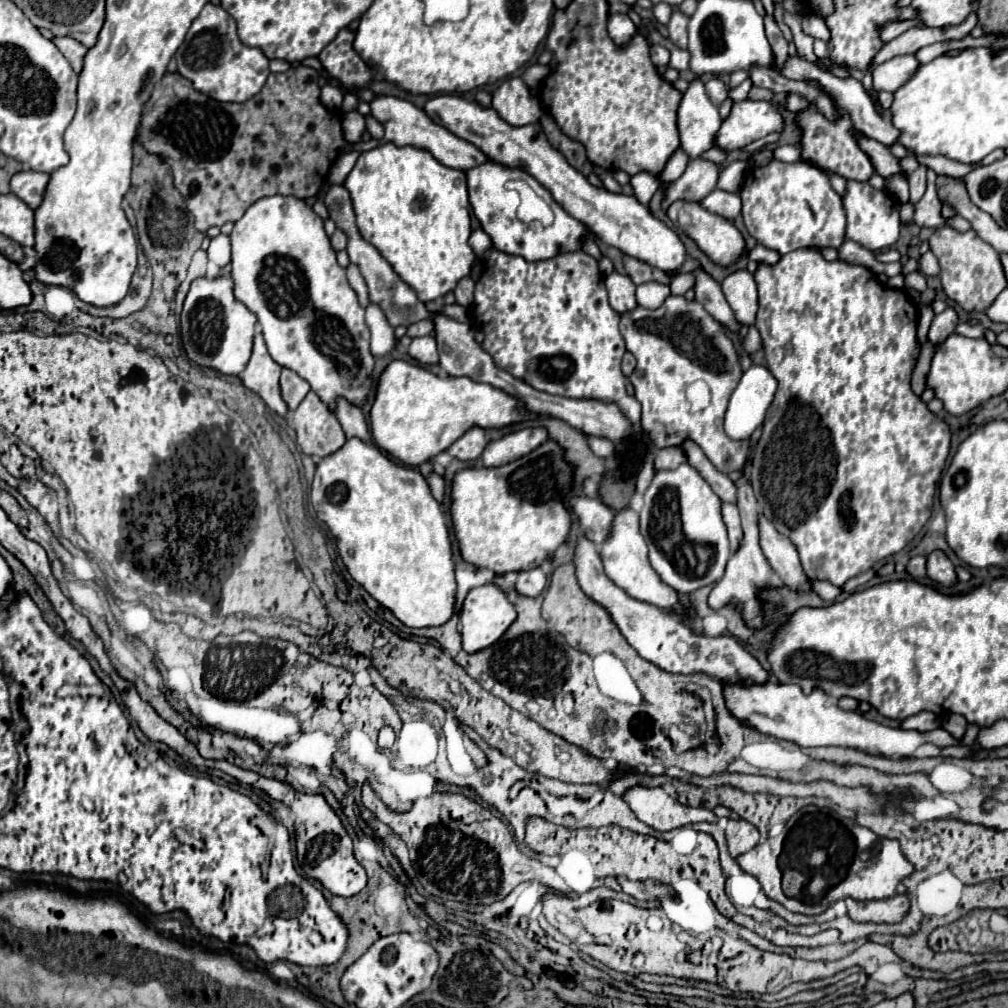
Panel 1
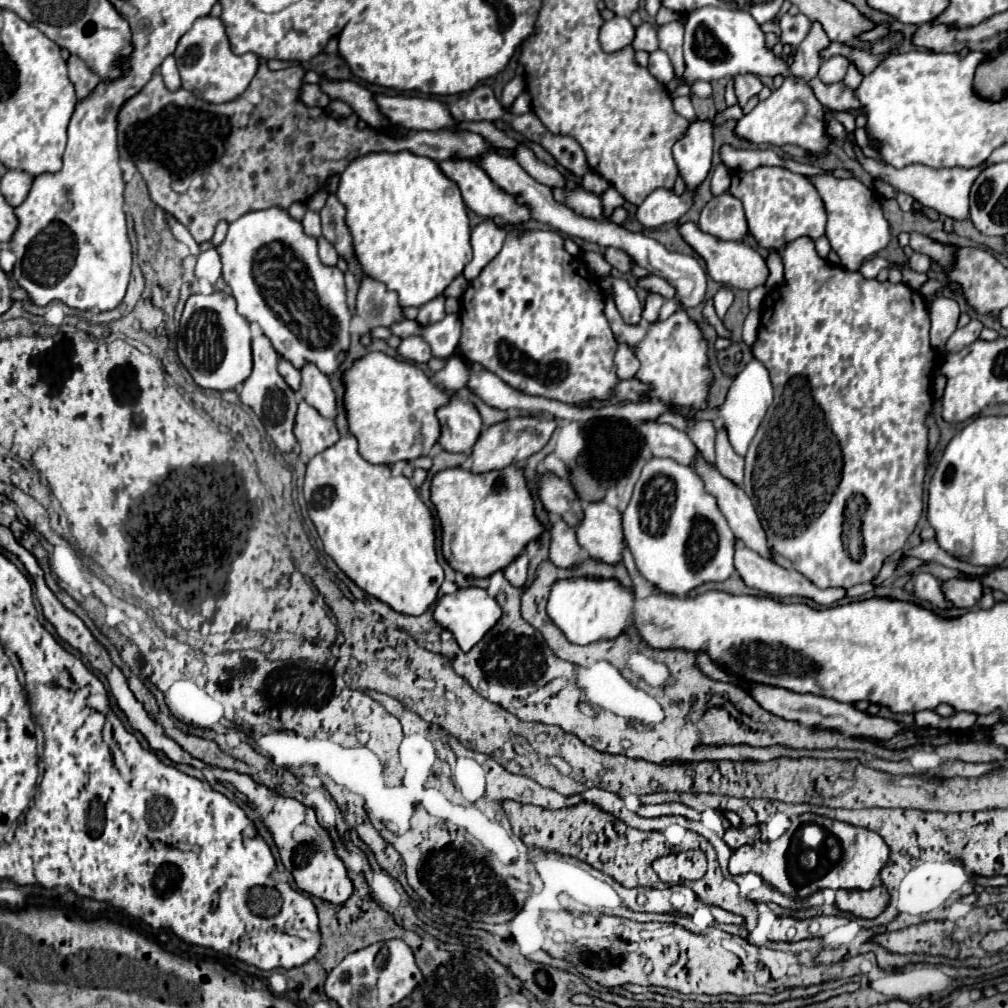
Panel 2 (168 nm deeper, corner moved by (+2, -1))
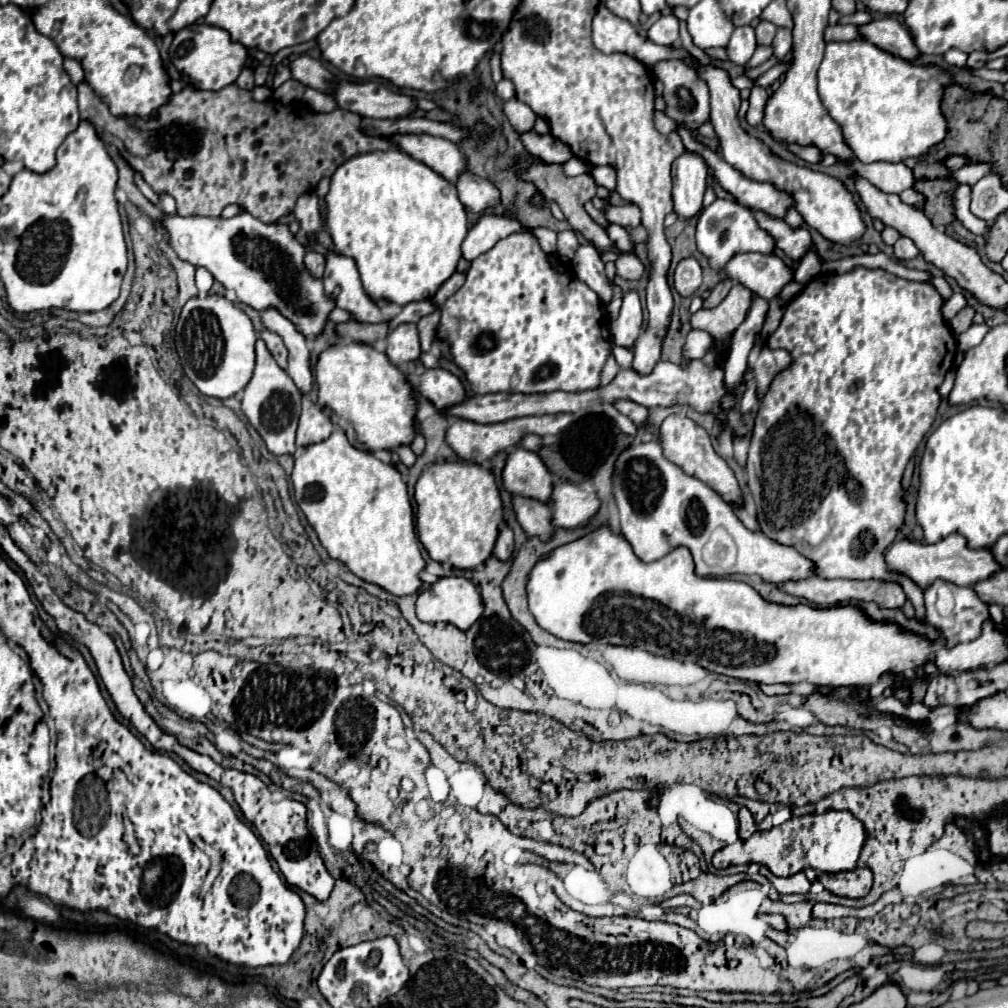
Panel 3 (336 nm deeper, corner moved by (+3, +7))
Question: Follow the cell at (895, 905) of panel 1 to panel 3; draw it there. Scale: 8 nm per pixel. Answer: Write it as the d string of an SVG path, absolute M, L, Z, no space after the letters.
M858 868L852 872L820 874L820 882L826 890L844 898L864 898L873 885L873 873L868 868Z

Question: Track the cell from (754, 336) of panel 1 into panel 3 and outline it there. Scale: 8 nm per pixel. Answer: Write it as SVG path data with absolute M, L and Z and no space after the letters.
M690 330L684 346L684 356L690 360L704 358L712 348L712 334L706 330Z

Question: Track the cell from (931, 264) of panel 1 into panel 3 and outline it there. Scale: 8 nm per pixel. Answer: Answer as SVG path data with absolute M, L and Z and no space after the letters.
M900 238L896 244L894 244L894 256L898 260L912 260L920 254L920 250L916 248L916 244L908 238Z

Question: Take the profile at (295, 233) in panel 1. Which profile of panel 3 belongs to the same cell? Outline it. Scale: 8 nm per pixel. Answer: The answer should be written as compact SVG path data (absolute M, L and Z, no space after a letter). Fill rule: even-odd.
M240 212L228 220L166 214L164 226L170 232L170 246L176 254L194 266L204 266L226 290L232 290L240 302L260 312L264 312L264 308L276 308L296 324L296 330L308 342L324 332L336 300L324 292L322 278L314 278L312 272L308 272L304 264L306 246L296 240L288 224L268 224L250 212ZM180 238L188 240L188 244L180 244Z

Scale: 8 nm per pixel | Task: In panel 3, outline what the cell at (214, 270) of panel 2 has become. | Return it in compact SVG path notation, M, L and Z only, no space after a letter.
M196 268L196 286L202 296L212 288L212 282L214 282L214 278L206 268Z

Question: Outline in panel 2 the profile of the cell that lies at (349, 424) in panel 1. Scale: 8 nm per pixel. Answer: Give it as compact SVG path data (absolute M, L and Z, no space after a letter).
M311 362L301 368L301 386L299 398L315 406L315 410L325 418L335 418L335 394L329 384L329 378Z

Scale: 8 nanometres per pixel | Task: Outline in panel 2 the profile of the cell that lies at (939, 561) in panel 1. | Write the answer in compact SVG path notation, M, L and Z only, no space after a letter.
M947 580L941 584L947 600L951 600L957 608L973 608L983 596L983 586L977 580Z

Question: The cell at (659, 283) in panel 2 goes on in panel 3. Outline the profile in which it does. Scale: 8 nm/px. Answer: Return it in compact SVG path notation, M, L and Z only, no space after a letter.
M620 254L616 260L616 274L626 280L640 280L646 276L646 266L634 254Z

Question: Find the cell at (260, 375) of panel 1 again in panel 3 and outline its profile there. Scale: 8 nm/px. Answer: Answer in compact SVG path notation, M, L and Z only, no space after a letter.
M264 340L256 342L256 368L254 376L250 378L248 386L242 394L242 412L250 420L250 424L258 430L258 434L264 438L268 450L276 456L280 454L294 454L296 446L296 426L300 416L300 390L294 386L292 378L272 360L272 354L268 352Z

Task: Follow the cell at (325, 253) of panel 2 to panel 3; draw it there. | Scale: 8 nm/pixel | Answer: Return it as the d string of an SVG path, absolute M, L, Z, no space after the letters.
M308 250L304 262L306 262L306 268L312 272L312 276L320 278L324 274L324 254L314 252L314 250Z

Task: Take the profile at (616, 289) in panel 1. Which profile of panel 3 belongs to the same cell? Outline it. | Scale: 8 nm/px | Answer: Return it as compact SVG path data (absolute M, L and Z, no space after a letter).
M624 292L620 316L610 324L612 342L620 346L630 346L642 332L642 304L638 292Z

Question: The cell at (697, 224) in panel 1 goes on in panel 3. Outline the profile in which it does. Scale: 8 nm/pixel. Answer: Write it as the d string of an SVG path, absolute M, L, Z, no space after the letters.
M760 252L732 256L724 266L724 272L730 280L740 282L758 296L764 296L764 300L776 298L794 276L778 256L760 256Z

